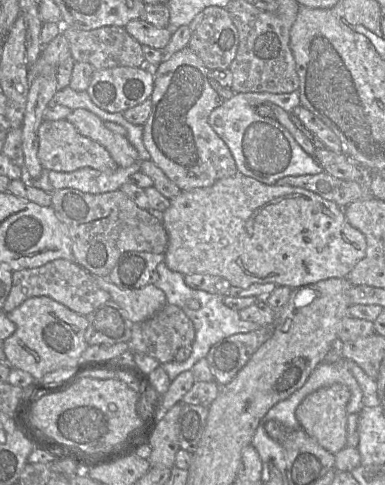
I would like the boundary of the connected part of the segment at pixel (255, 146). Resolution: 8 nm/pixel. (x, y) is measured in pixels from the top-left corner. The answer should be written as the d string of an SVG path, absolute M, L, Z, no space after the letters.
M299 91L284 94L235 93L209 115L209 125L228 146L238 172L267 185L276 185L279 179L286 176L323 172L314 156L307 154L285 127L273 118L262 117L256 113L255 107L263 102L272 102L286 112L293 113L300 105Z

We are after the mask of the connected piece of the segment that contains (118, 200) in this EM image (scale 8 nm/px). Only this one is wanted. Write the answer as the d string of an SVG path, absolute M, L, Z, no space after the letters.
M65 188L53 191L51 199L56 216L68 229L75 262L94 276L107 277L125 252L164 254L166 251L168 236L163 223L139 208L121 190L91 194Z

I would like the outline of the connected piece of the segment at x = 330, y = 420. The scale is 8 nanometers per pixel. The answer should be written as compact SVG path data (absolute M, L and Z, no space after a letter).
M335 383L320 388L309 394L299 404L295 415L301 428L314 438L323 448L335 454L346 446L347 442L347 412L346 405L350 398L347 386Z

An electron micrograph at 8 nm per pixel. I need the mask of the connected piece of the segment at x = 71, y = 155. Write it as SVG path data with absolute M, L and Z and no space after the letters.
M45 119L38 129L38 158L43 168L57 172L73 172L92 168L102 172L114 172L119 166L108 150L98 142L82 135L68 120Z

